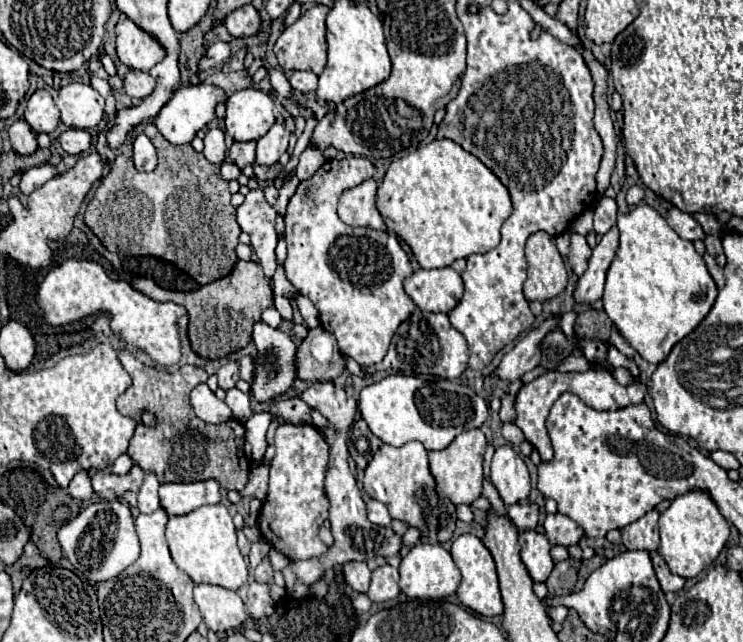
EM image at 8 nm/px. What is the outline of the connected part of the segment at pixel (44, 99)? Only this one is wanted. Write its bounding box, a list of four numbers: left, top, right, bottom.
[24,90,60,134]

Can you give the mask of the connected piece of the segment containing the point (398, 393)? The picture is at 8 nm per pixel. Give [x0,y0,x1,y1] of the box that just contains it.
[358,374,488,450]

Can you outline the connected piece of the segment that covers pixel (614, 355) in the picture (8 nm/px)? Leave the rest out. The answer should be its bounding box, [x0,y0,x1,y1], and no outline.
[606,346,638,380]

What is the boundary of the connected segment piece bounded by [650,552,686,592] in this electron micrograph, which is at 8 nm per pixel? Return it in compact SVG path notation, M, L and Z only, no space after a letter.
M658 552L650 554L650 558L652 558L652 564L654 564L654 570L656 570L658 582L660 582L660 586L662 586L664 592L678 592L678 590L684 588L686 578L682 578L682 576L678 576L678 574L670 572L668 564L662 560L662 556L660 556Z

